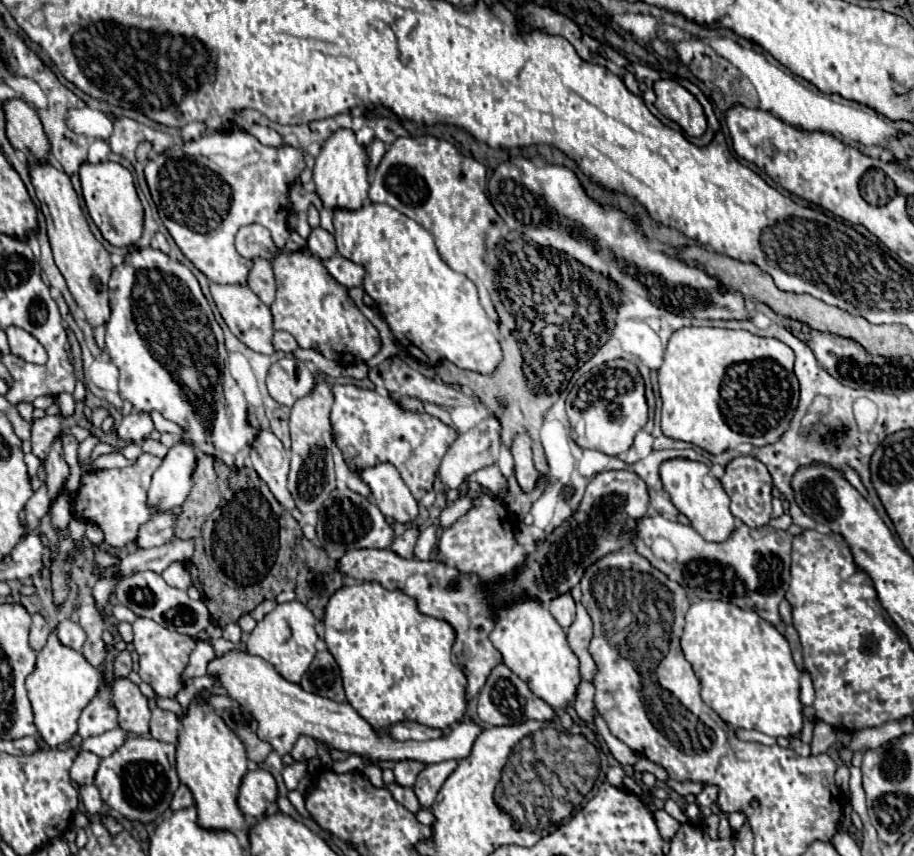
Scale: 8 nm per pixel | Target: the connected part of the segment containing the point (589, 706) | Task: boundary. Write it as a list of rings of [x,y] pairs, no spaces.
[[[581,679],[579,685],[581,685],[581,687],[579,687],[579,691],[575,693],[575,703],[573,703],[573,707],[575,707],[577,715],[579,715],[585,723],[591,723],[593,717],[595,717],[595,703],[593,703],[593,693],[595,693],[595,689],[593,689],[593,683],[591,683],[591,681],[585,681],[585,679]]]

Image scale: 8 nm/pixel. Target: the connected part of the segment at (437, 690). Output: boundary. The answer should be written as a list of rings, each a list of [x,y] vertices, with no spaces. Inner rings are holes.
[[[357,583],[357,585],[345,585],[341,589],[337,589],[327,607],[325,607],[325,619],[323,619],[323,625],[325,625],[325,643],[327,643],[327,649],[329,653],[335,657],[339,669],[341,669],[341,679],[343,679],[343,689],[345,689],[345,695],[347,695],[347,701],[357,709],[357,713],[379,733],[381,729],[389,729],[389,725],[393,723],[399,723],[399,721],[417,721],[421,725],[427,725],[427,727],[437,727],[437,729],[445,729],[445,727],[451,727],[455,725],[465,709],[467,709],[467,699],[465,699],[465,683],[467,679],[463,677],[463,671],[461,667],[453,665],[451,663],[451,645],[455,641],[455,631],[451,629],[451,625],[447,625],[447,621],[439,621],[435,617],[429,617],[429,615],[423,615],[419,613],[417,605],[415,605],[415,599],[411,599],[409,595],[405,595],[403,591],[395,589],[395,591],[389,591],[385,587],[381,587],[379,583]]]

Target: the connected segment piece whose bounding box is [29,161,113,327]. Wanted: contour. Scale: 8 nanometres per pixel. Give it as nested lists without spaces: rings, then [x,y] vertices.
[[[45,161],[31,163],[29,177],[35,187],[37,199],[41,203],[41,211],[43,211],[43,217],[47,223],[47,237],[49,237],[49,243],[53,249],[55,263],[57,263],[61,275],[65,277],[71,295],[75,297],[77,305],[83,309],[87,321],[93,327],[107,323],[107,317],[111,315],[107,281],[109,281],[113,265],[111,265],[109,253],[95,239],[95,235],[91,233],[89,225],[87,225],[87,219],[81,211],[79,197],[71,185],[71,179],[67,177],[67,173],[63,169],[55,167],[53,163],[45,163]]]

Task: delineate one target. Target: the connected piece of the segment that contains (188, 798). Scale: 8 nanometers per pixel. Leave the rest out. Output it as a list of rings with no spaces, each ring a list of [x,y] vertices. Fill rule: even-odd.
[[[179,785],[179,789],[173,795],[171,809],[179,811],[179,809],[185,809],[185,807],[191,807],[191,805],[193,805],[193,793],[189,791],[187,785]]]

